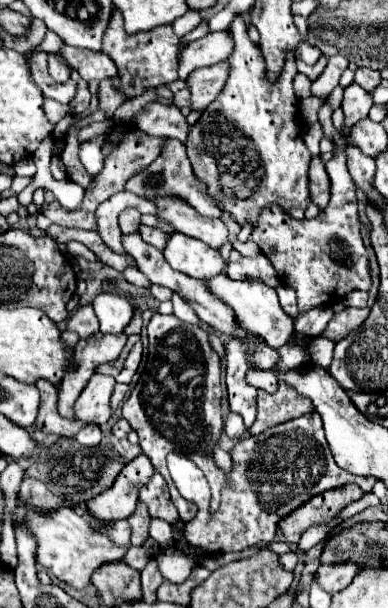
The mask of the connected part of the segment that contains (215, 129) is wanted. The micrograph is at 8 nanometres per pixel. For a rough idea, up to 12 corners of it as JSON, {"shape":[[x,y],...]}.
{"shape":[[242,16],[230,78],[188,136],[242,226],[304,218],[310,152],[290,58],[276,82]]}

